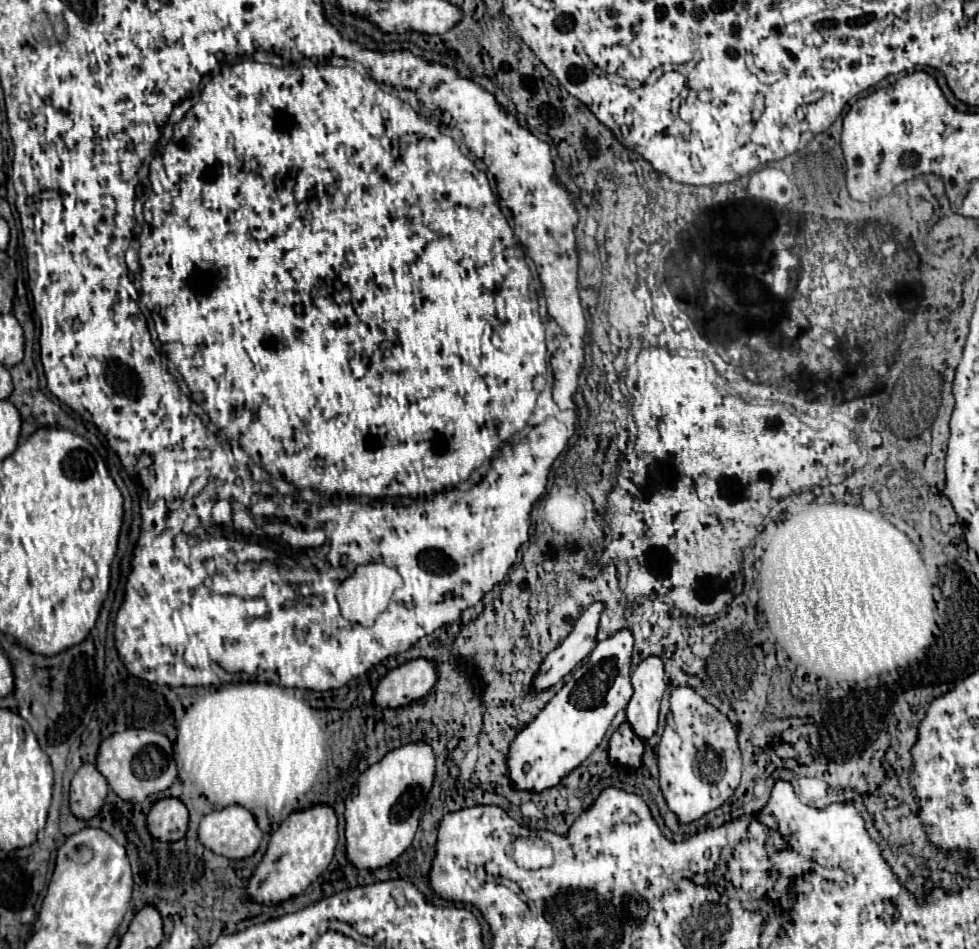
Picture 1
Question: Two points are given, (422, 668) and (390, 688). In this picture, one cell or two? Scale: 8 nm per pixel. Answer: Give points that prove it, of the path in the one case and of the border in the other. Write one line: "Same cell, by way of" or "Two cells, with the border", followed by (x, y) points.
Same cell, by way of (405, 673)

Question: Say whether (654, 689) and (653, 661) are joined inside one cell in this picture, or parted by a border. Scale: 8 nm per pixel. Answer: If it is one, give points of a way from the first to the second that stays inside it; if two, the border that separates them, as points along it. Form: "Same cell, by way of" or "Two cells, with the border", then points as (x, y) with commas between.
Same cell, by way of (656, 675)

